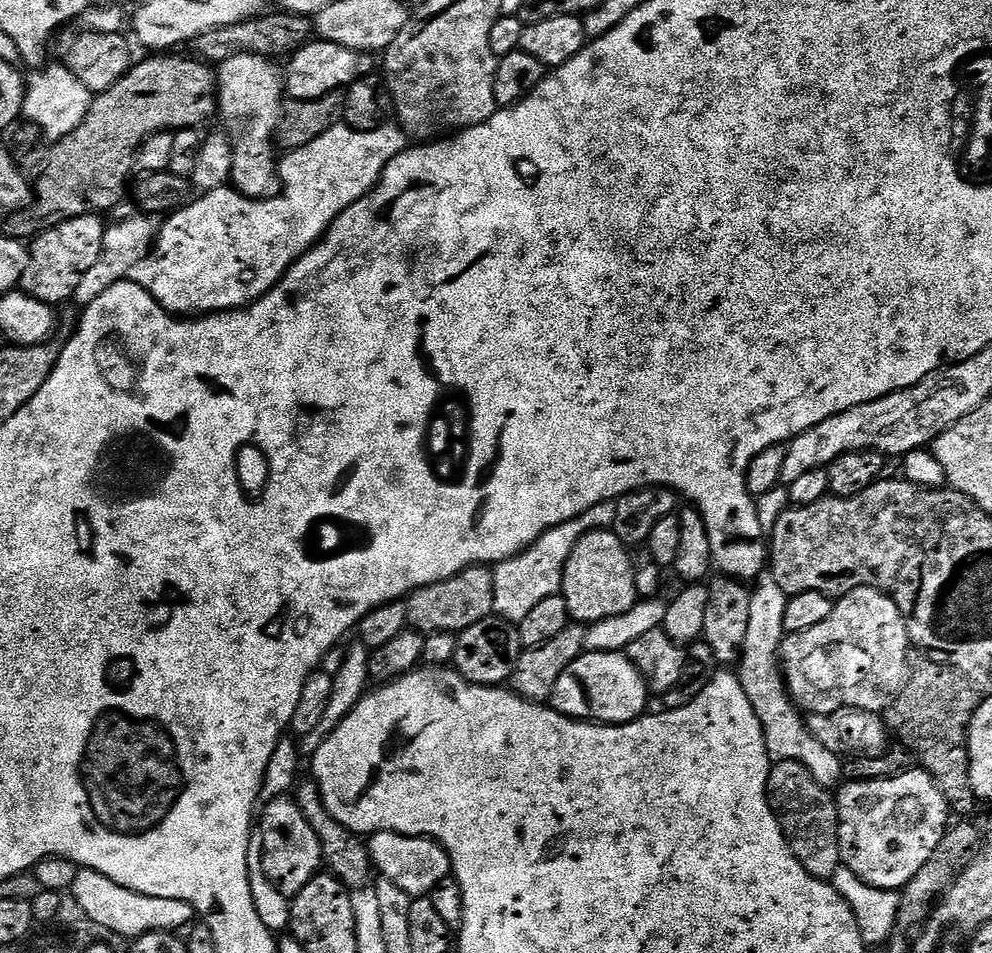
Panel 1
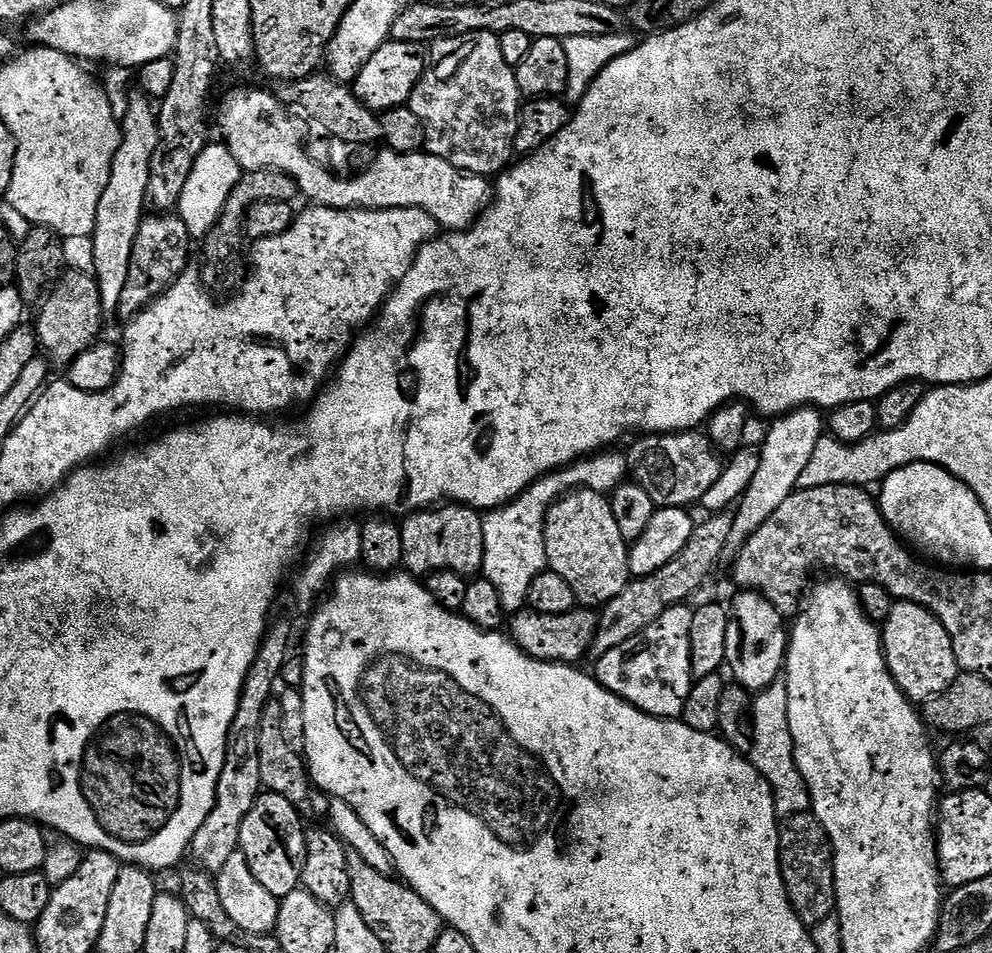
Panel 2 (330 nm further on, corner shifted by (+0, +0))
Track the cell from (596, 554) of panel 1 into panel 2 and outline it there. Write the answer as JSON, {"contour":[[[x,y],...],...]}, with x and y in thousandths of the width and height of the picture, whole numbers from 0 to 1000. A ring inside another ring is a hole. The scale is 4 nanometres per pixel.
{"contour":[[[590,512],[568,520],[552,537],[548,549],[548,563],[552,596],[563,602],[563,607],[568,607],[575,619],[579,619],[586,635],[613,634],[623,627],[623,623],[627,623],[627,619],[633,614],[635,573],[623,556],[613,520]]]}

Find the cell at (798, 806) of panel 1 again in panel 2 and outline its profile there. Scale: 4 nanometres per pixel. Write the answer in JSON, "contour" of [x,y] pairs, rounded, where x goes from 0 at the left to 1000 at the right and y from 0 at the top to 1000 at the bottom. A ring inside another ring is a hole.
{"contour":[[[818,851],[803,856],[793,857],[786,865],[786,912],[792,930],[792,938],[796,942],[796,951],[808,969],[822,972],[825,967],[833,967],[833,963],[841,960],[843,955],[843,918],[841,917],[842,894],[839,893],[839,881],[833,875],[829,863],[819,855]]]}

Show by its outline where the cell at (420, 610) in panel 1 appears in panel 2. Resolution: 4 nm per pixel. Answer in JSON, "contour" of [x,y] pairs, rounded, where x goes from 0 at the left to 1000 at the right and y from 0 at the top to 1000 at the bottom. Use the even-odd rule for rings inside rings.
{"contour":[[[452,527],[408,540],[403,555],[408,601],[430,607],[435,600],[460,600],[476,607],[488,595],[488,541],[471,529]]]}

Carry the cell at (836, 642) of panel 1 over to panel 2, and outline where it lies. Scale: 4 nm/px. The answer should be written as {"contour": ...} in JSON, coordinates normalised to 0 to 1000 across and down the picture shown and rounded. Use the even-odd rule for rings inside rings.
{"contour":[[[903,630],[897,644],[889,652],[891,689],[901,716],[924,741],[953,726],[969,708],[970,702],[962,686],[962,674],[954,665],[954,657],[938,640],[916,630]]]}

